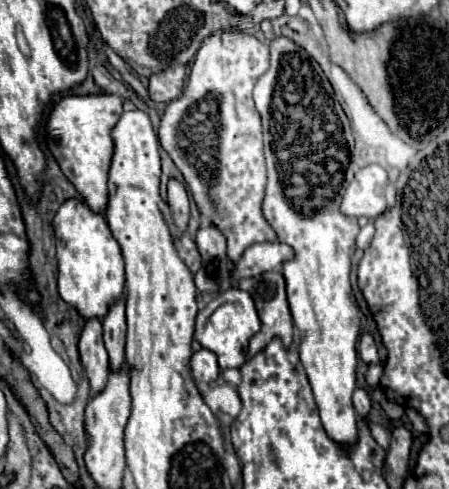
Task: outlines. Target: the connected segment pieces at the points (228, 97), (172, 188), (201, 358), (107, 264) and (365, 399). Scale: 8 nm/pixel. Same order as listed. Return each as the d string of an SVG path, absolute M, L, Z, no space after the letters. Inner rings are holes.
M222 30L210 34L208 38L204 38L202 48L196 52L190 78L182 96L166 106L158 130L160 144L170 154L178 170L184 174L184 180L190 186L190 192L194 196L200 214L208 224L216 226L224 234L228 242L228 258L234 264L240 260L242 252L248 246L276 238L276 232L262 214L267 171L262 150L262 122L252 100L252 88L258 82L258 78L268 70L268 66L270 66L270 48L262 44L258 38L234 30Z
M176 178L168 180L168 206L172 210L178 232L184 232L188 226L188 218L190 218L188 194L186 194L186 188L182 186L182 182L178 182Z
M200 350L192 356L190 360L190 368L192 368L192 376L200 386L210 386L212 382L218 380L220 376L220 368L218 368L218 360L216 354L210 350Z
M66 200L54 216L54 232L56 232L56 258L58 258L58 290L66 304L78 310L82 318L104 318L122 296L124 296L124 258L118 242L114 240L106 220L102 214L92 212L84 202Z
M362 388L354 390L354 408L356 408L358 416L370 416L372 402L370 402L370 396Z

